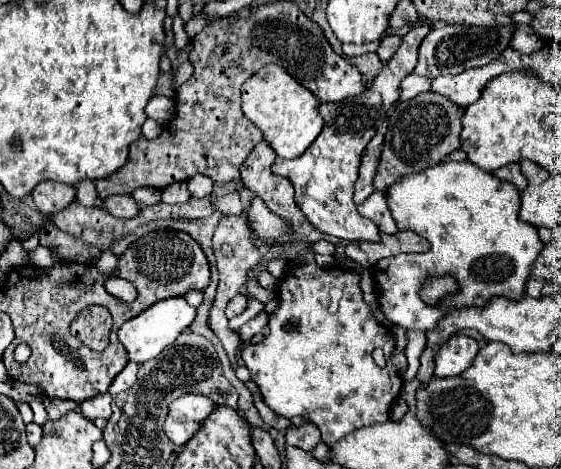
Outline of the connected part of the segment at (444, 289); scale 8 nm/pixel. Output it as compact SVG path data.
M441 277L441 279L431 279L429 283L423 285L421 289L421 299L425 299L427 303L437 303L443 295L447 295L449 291L455 291L455 279L449 277Z

